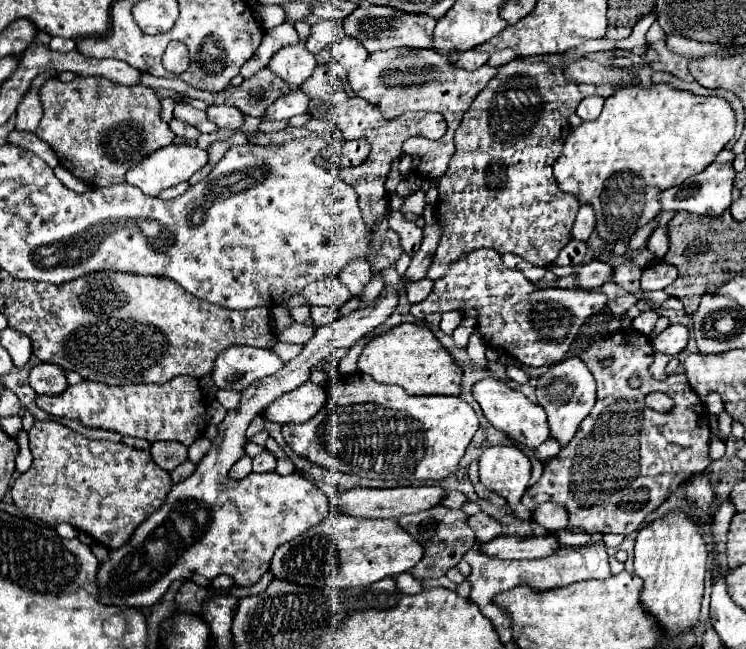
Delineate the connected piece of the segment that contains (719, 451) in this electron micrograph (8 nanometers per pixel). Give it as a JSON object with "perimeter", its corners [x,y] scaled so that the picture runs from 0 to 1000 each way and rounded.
{"perimeter":[[[954,669],[950,686],[952,706],[956,710],[964,709],[971,703],[972,696],[973,696],[973,684]]]}

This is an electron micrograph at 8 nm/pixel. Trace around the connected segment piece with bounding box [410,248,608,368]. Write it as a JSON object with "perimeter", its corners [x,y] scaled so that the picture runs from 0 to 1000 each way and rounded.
{"perimeter":[[[643,382],[638,388],[630,388],[627,394],[617,398],[590,431],[582,435],[579,450],[571,462],[552,468],[550,484],[558,493],[568,493],[574,484],[582,481],[606,481],[614,478],[619,484],[638,478],[638,508],[646,515],[649,527],[664,538],[677,539],[680,545],[689,549],[694,558],[705,564],[743,564],[756,555],[767,524],[772,521],[775,505],[802,478],[812,471],[815,459],[812,453],[802,447],[775,447],[775,444],[721,444],[713,438],[697,416],[673,413],[673,401],[665,385],[660,382]]]}

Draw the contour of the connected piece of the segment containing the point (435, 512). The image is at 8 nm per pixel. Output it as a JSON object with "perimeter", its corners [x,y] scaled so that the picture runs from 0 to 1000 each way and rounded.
{"perimeter":[[[582,780],[568,789],[536,798],[536,810],[547,823],[552,823],[568,844],[568,863],[566,863],[568,869],[560,869],[558,875],[552,875],[555,891],[560,891],[560,894],[590,891],[598,884],[601,875],[611,872],[619,863],[622,851],[635,838],[635,820],[627,814],[625,798],[627,795],[619,786],[606,786],[606,783],[595,783],[595,780]]]}

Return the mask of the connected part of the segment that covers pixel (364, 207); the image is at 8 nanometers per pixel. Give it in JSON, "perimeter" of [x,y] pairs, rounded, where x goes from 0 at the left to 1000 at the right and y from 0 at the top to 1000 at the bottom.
{"perimeter":[[[426,99],[421,114],[405,126],[402,139],[416,151],[416,154],[426,154],[429,163],[424,166],[424,173],[416,173],[418,182],[437,182],[453,191],[453,197],[461,206],[461,216],[491,216],[496,225],[496,237],[493,243],[477,256],[477,259],[464,259],[456,263],[456,273],[461,280],[469,284],[483,308],[483,324],[485,324],[485,336],[488,345],[493,351],[496,361],[504,357],[509,339],[515,336],[512,327],[520,324],[520,296],[515,290],[517,271],[525,259],[525,253],[539,240],[539,222],[550,213],[550,210],[562,210],[586,216],[598,203],[598,185],[590,176],[576,176],[576,173],[542,173],[534,182],[517,185],[515,173],[509,173],[507,163],[480,151],[480,148],[466,148],[461,139],[461,129],[448,120],[440,117],[440,102],[437,99]]]}

